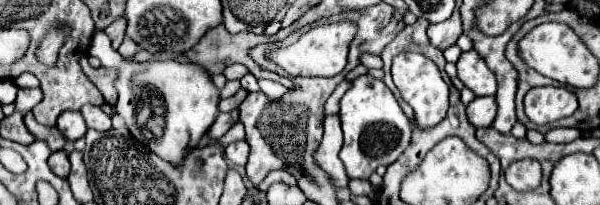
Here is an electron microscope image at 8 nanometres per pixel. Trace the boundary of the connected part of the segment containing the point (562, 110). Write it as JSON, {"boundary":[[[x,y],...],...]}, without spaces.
{"boundary":[[[541,86],[529,90],[524,97],[525,114],[535,124],[555,122],[571,116],[578,108],[577,97],[565,86]]]}

